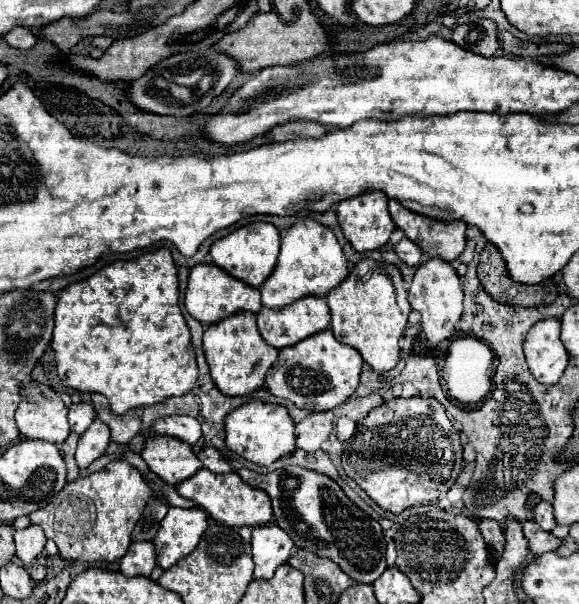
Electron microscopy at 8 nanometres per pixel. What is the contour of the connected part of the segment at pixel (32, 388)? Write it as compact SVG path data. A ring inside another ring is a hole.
M30 381L20 389L22 401L16 409L16 425L28 439L44 439L50 443L62 443L68 433L68 407L60 395L38 381Z

